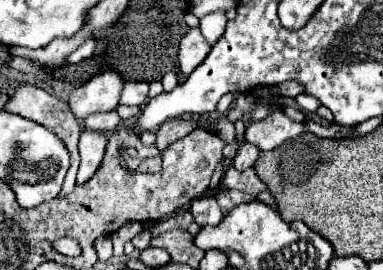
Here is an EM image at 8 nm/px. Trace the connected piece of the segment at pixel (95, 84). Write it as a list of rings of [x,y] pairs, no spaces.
[[[110,67],[94,75],[84,85],[70,93],[70,109],[76,119],[84,119],[98,111],[112,111],[120,103],[120,91],[124,87],[124,77]]]

